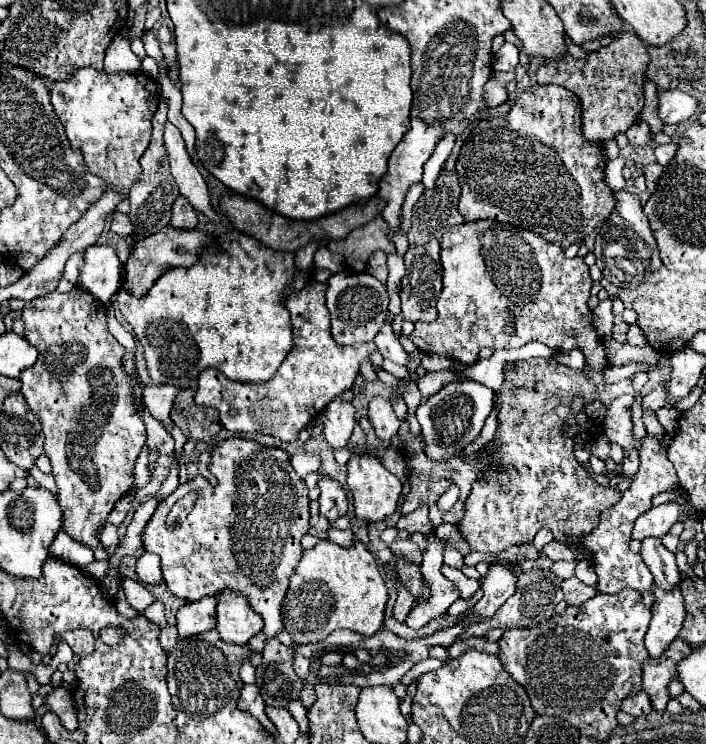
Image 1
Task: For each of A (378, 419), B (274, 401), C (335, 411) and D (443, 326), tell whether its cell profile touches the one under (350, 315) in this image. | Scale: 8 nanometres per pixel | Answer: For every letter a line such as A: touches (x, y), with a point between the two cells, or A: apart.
A: apart
B: touches (330, 324)
C: apart
D: apart

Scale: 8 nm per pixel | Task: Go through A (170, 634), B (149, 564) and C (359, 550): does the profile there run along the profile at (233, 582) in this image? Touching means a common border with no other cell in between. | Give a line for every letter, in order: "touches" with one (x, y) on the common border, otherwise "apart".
A: apart
B: touches (160, 562)
C: touches (287, 590)

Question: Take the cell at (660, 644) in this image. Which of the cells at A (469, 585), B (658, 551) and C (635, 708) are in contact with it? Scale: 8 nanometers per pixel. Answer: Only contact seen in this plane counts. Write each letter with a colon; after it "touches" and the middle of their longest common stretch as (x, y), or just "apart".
A: apart
B: touches (665, 590)
C: apart

